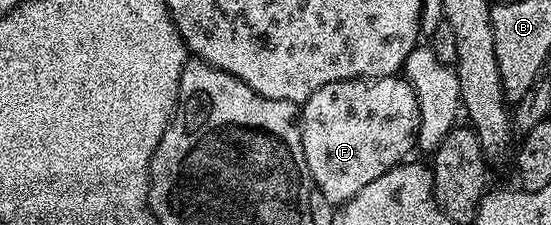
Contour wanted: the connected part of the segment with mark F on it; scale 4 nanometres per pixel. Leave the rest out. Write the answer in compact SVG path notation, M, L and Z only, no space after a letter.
M399 74L378 77L377 79L334 81L330 85L322 85L322 89L318 89L318 93L314 93L305 101L298 115L298 122L302 133L302 149L306 153L306 165L312 175L315 190L320 191L322 197L326 197L326 201L330 201L333 205L343 205L356 196L358 189L366 189L366 185L370 185L370 181L382 177L382 173L386 173L392 167L399 167L401 163L411 156L408 154L417 146L416 135L419 132L420 125L418 97L408 80Z

